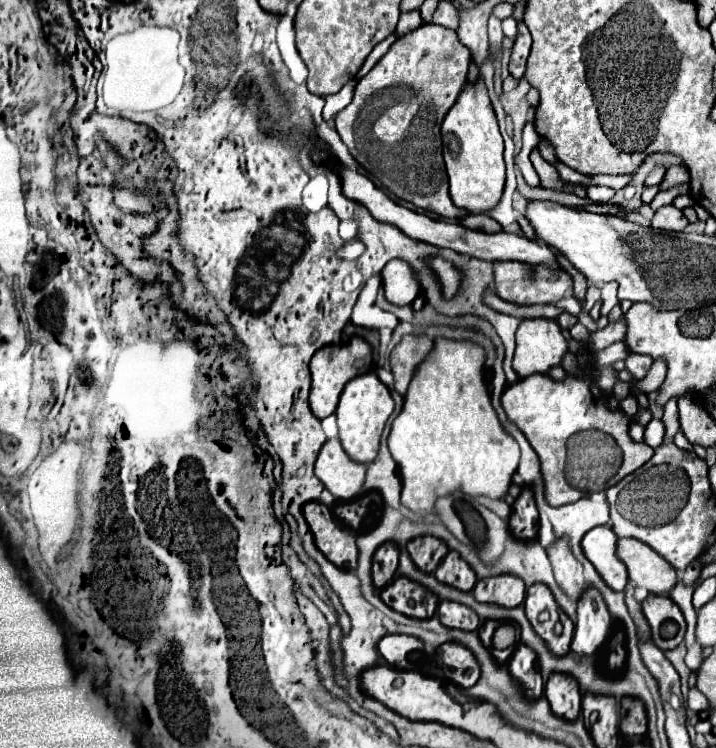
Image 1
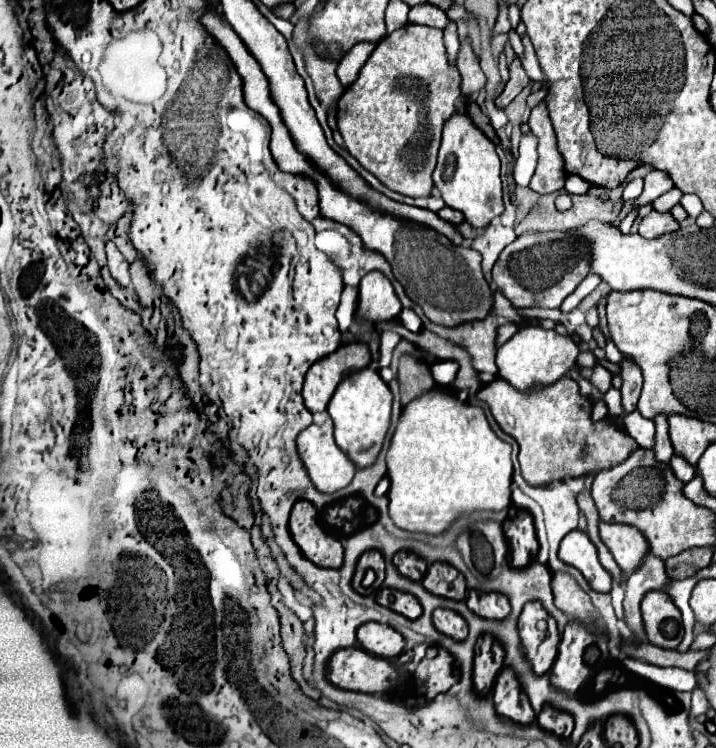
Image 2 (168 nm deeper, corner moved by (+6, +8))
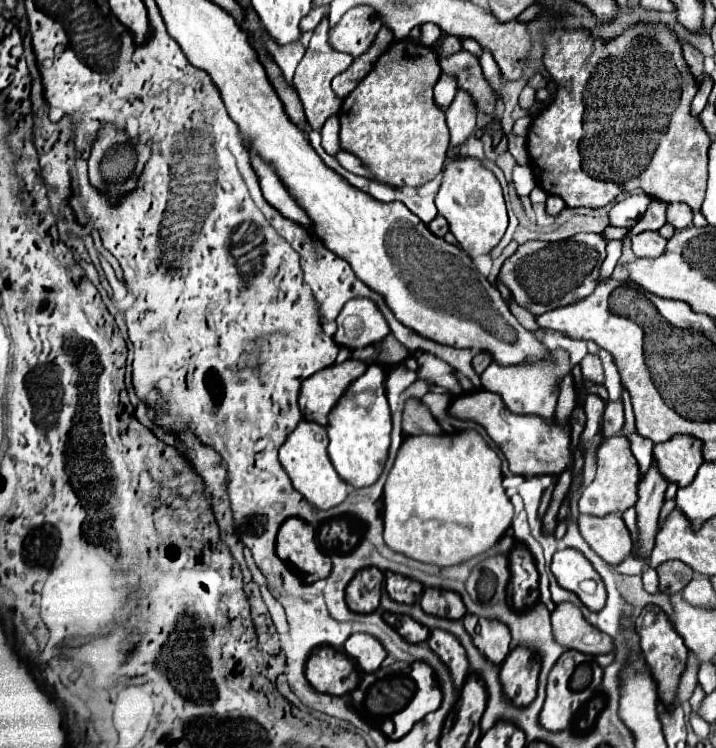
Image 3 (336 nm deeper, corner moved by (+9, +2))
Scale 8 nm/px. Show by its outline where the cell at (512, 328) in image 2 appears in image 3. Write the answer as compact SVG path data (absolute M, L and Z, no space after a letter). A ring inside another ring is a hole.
M478 353L472 360L472 365L477 374L481 374L491 363L493 359L492 356L485 353Z

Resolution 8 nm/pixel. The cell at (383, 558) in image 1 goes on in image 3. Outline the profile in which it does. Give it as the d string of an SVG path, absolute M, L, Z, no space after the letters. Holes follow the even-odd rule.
M370 566L362 568L346 588L346 604L352 612L374 612L380 604L384 574Z

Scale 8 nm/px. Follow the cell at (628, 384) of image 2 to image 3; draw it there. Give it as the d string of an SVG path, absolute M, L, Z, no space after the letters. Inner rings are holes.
M622 400L616 402L608 402L606 410L604 410L604 420L602 420L602 432L606 438L620 434L624 424L624 404Z

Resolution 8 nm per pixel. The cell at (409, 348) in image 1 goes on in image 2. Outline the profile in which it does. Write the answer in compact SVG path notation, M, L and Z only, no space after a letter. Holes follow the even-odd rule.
M401 356L397 380L401 386L401 406L407 406L411 400L421 396L423 392L429 392L435 386L429 366L411 356Z

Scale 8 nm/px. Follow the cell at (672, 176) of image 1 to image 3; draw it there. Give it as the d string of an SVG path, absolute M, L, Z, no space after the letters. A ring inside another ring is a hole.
M576 234L562 242L562 266L560 266L560 242L524 242L518 250L502 264L498 280L512 292L518 306L540 316L548 310L574 304L598 284L598 270L606 258L606 238L602 234Z

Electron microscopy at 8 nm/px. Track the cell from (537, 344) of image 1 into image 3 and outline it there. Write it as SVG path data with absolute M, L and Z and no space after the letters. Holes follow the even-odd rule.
M556 348L556 350L550 350L548 358L540 358L536 362L522 362L516 366L500 366L498 362L492 362L482 372L482 386L490 392L500 394L512 412L538 414L550 420L556 408L556 400L558 400L558 384L566 374L570 374L570 370L572 366L570 366L568 352L562 348Z

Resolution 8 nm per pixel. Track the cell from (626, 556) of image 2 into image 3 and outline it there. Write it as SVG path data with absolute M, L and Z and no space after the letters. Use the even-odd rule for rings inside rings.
M580 516L580 532L592 550L612 566L624 562L632 552L632 536L620 516Z

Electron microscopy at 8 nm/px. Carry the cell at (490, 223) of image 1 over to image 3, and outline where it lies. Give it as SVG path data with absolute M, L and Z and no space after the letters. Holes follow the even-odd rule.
M436 216L436 218L428 224L428 228L430 228L436 236L446 236L446 234L450 232L450 226L448 226L448 222L446 222L444 216Z

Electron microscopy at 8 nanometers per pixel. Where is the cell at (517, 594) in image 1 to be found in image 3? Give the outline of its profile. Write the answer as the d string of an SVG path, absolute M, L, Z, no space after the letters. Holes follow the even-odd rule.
M466 614L462 622L472 636L476 648L494 664L502 664L510 652L510 630L506 628L506 624L474 614Z

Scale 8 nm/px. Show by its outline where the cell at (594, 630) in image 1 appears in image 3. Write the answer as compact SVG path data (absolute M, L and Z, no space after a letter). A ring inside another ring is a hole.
M566 650L558 658L558 662L552 666L548 684L546 684L544 708L540 712L540 724L546 730L552 730L552 732L564 730L570 724L578 706L592 696L594 686L574 690L570 684L574 670L582 662L588 662L588 660L590 660L590 656L578 654L578 650Z

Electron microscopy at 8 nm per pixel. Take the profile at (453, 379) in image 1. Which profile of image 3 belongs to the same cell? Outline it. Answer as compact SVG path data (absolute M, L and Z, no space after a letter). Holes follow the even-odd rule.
M476 430L406 436L384 484L384 542L414 560L436 566L460 564L488 550L512 524L514 508L502 486L502 462Z

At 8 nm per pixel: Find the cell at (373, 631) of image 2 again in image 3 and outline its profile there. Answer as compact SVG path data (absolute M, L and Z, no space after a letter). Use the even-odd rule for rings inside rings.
M352 634L346 644L344 652L358 664L364 672L374 672L380 668L384 658L388 656L384 646L370 634Z

